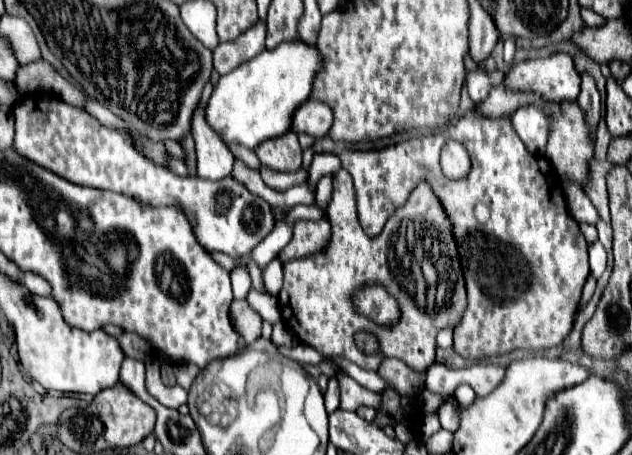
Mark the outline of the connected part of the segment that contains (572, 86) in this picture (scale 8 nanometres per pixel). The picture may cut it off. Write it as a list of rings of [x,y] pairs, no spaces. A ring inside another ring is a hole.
[[[552,53],[550,57],[540,59],[528,59],[512,65],[504,75],[504,89],[508,91],[526,91],[540,95],[548,101],[560,103],[560,101],[576,101],[580,93],[580,75],[574,67],[574,61],[568,53]]]

